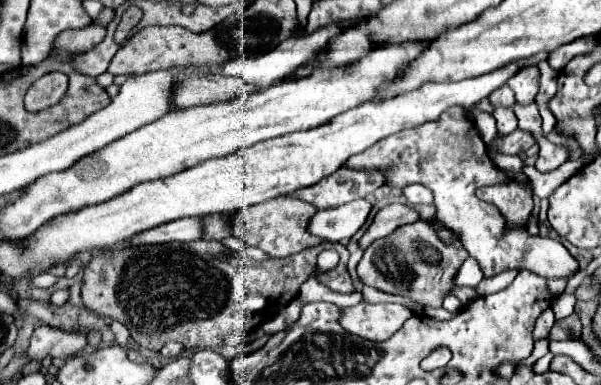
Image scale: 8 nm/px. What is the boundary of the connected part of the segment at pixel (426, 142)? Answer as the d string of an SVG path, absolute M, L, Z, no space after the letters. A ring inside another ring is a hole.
M449 109L437 121L385 137L367 151L353 155L345 165L353 165L355 169L369 169L369 165L397 165L393 177L389 177L389 185L407 187L411 183L421 183L429 187L435 197L439 221L457 237L457 243L479 261L485 277L493 277L507 269L529 269L541 277L559 279L579 271L577 261L561 241L531 235L525 227L507 225L495 205L475 197L477 187L509 183L509 179L491 161L485 143L475 133L475 125L465 117L465 109Z

